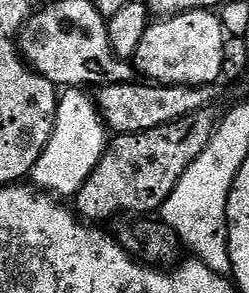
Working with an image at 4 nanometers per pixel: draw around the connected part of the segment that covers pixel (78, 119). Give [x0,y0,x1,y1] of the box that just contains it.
[30,89,109,197]

